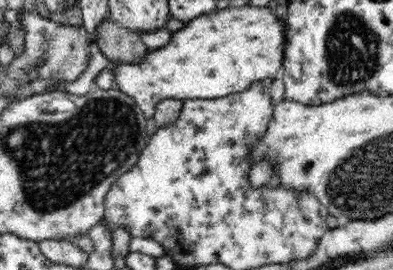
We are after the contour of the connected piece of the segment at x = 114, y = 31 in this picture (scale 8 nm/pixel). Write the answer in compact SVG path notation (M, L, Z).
M111 18L105 19L97 27L93 41L110 63L116 61L138 63L146 57L149 50L138 33L122 27Z

